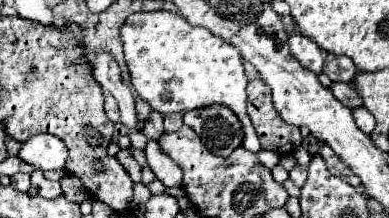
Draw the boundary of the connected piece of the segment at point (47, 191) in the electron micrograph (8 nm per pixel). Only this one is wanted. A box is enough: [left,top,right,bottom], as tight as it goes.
[31,170,63,198]

